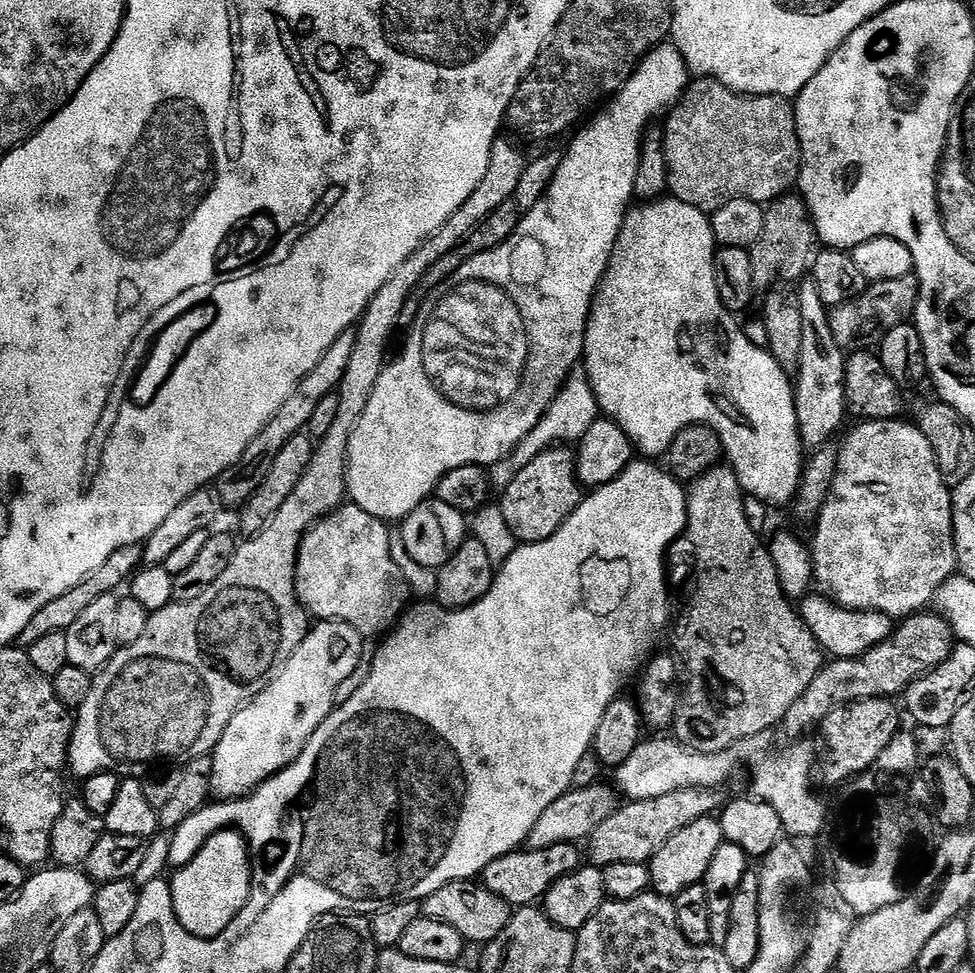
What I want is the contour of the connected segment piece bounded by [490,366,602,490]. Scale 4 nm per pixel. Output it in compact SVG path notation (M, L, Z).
M583 366L573 368L535 430L522 440L507 459L501 460L491 467L490 475L493 487L503 490L514 480L518 470L524 465L529 465L538 454L542 454L546 449L579 442L586 434L586 430L590 430L590 426L594 426L594 422L601 419L601 416L596 395L590 386L588 371Z

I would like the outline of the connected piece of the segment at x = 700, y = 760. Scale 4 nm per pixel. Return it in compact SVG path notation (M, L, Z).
M675 738L669 740L641 739L640 744L615 769L615 787L621 793L625 792L629 801L649 800L650 798L662 798L662 794L674 794L674 790L683 788L711 788L719 789L719 784L724 784L732 776L732 771L740 764L739 751L732 750L719 752L718 754L702 754L691 752L684 744Z

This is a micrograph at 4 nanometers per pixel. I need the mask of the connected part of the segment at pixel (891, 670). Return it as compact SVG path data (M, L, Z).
M925 610L901 619L889 640L862 654L858 660L832 660L825 663L814 682L810 682L806 694L798 698L794 706L790 706L786 728L796 735L793 737L800 738L807 728L815 729L823 724L826 714L830 714L830 710L841 708L843 704L903 697L905 690L919 676L926 675L942 662L946 662L957 643L950 622L936 615L935 611Z

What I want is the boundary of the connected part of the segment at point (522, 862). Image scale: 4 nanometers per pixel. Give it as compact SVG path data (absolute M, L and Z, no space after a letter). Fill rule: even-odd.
M576 844L546 846L546 850L517 850L502 858L494 858L482 873L486 890L498 894L513 909L526 908L543 901L544 895L560 878L572 875L582 866L582 852Z

